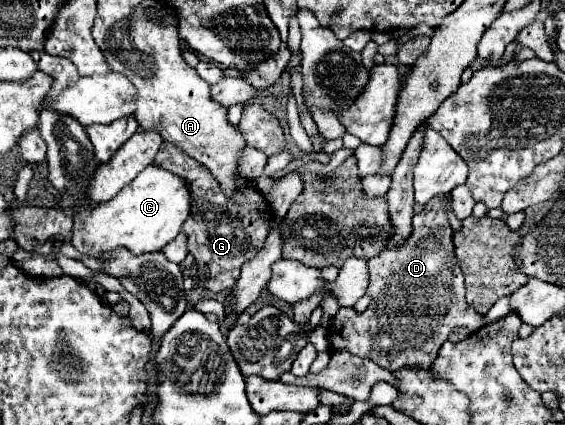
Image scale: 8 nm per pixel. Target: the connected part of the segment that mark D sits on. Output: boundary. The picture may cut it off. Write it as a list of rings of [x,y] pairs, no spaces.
[[[446,195],[448,203],[442,203],[440,197],[432,197],[420,213],[414,215],[414,233],[400,249],[384,249],[380,255],[368,261],[370,269],[370,285],[368,295],[372,295],[372,303],[364,313],[356,313],[354,309],[340,309],[328,327],[330,347],[346,349],[358,357],[368,357],[376,365],[386,371],[398,371],[402,367],[428,367],[434,363],[440,345],[448,339],[454,327],[468,327],[476,331],[484,325],[484,317],[478,315],[464,297],[464,277],[456,261],[452,227],[448,223],[446,211],[450,209],[450,195]]]

